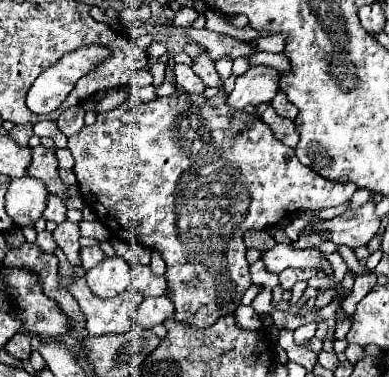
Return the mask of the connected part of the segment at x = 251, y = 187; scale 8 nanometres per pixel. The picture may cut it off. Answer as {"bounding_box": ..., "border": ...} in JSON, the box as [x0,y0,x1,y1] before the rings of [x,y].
{"bounding_box":[69,93,357,327],"border":[[[183,93],[179,95],[169,95],[169,97],[157,97],[149,103],[139,101],[137,97],[127,97],[119,107],[97,115],[97,121],[89,127],[83,127],[77,135],[69,137],[69,151],[75,157],[75,167],[73,173],[77,175],[77,185],[81,191],[83,201],[95,211],[97,219],[107,227],[113,239],[117,241],[129,241],[129,243],[141,243],[143,247],[149,247],[151,251],[159,251],[163,261],[167,263],[165,279],[167,279],[167,297],[175,305],[175,321],[191,325],[191,327],[209,327],[213,325],[219,317],[233,313],[243,299],[243,293],[251,285],[251,275],[249,275],[249,265],[245,259],[245,245],[243,245],[243,233],[247,229],[267,229],[275,223],[279,223],[283,217],[289,217],[291,213],[299,209],[323,209],[323,207],[337,207],[353,197],[357,191],[351,181],[347,185],[339,185],[337,181],[327,181],[313,173],[313,169],[307,169],[295,155],[295,151],[287,145],[283,145],[267,125],[259,117],[253,117],[249,113],[231,113],[227,107],[227,97],[223,93],[205,99],[203,95],[189,95]]]}

